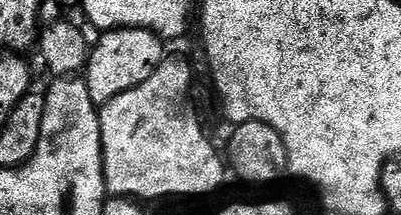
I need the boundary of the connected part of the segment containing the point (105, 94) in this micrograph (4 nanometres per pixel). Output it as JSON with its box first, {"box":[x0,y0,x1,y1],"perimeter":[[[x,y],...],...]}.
{"box":[83,28,167,106],"perimeter":[[[114,28],[113,31],[104,33],[98,44],[92,45],[89,62],[85,66],[83,79],[91,102],[103,106],[111,102],[119,94],[127,94],[127,90],[135,90],[139,82],[147,82],[151,74],[160,66],[167,55],[166,41],[151,30],[142,28]]]}

